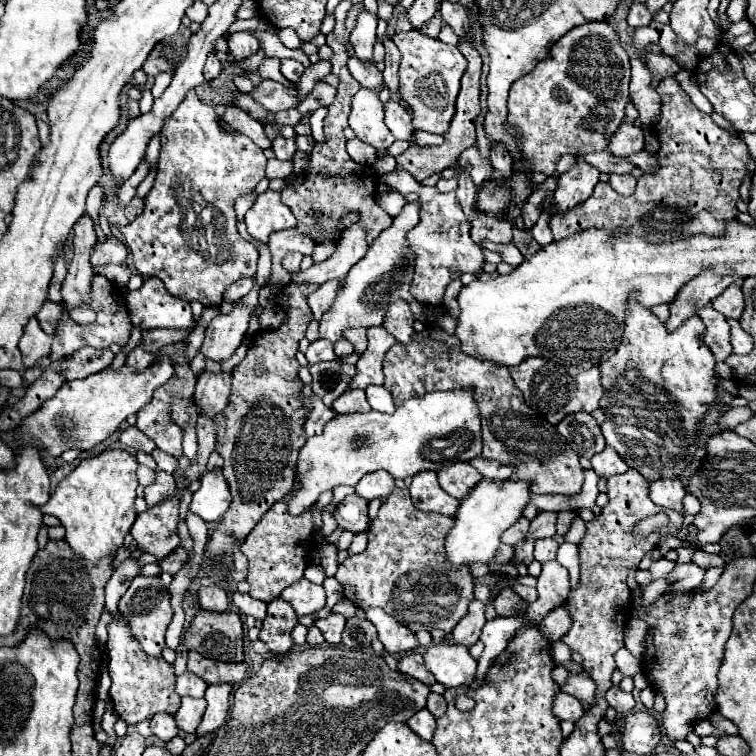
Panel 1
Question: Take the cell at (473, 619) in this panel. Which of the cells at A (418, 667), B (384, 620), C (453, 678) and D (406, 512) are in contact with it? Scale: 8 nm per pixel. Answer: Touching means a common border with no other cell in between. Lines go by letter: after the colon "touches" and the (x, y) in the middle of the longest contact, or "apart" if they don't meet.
A: apart
B: apart
C: touches (460, 644)
D: touches (463, 616)

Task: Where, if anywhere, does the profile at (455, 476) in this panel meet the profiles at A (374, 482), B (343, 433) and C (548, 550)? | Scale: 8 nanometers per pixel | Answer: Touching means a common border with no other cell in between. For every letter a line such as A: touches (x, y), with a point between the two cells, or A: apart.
A: apart
B: touches (452, 464)
C: apart

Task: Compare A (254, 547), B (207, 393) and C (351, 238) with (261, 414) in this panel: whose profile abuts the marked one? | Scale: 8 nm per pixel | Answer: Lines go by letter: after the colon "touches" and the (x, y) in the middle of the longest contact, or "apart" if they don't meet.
A: touches (262, 516)
B: touches (229, 397)
C: touches (304, 282)

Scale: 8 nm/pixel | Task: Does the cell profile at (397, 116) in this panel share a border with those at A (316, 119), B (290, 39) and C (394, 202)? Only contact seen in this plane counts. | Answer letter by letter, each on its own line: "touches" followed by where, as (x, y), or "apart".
A: apart
B: apart
C: apart

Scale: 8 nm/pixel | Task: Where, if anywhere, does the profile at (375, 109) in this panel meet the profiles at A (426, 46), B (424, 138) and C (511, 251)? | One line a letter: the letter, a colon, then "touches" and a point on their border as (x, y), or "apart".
A: apart
B: apart
C: apart

